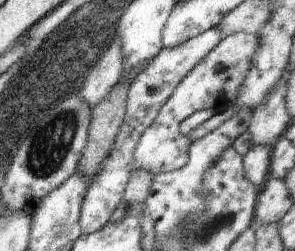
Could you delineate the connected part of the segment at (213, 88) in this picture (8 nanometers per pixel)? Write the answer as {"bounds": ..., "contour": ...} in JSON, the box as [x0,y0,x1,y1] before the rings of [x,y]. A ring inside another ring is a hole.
{"bounds":[132,31,259,174],"contour":[[[239,31],[221,39],[209,54],[176,86],[171,98],[163,104],[155,122],[139,138],[135,148],[132,170],[149,170],[151,174],[161,174],[181,170],[189,162],[188,145],[190,140],[181,134],[181,122],[191,114],[205,109],[226,109],[237,104],[239,89],[246,74],[253,66],[253,54],[259,46],[257,36]]]}

